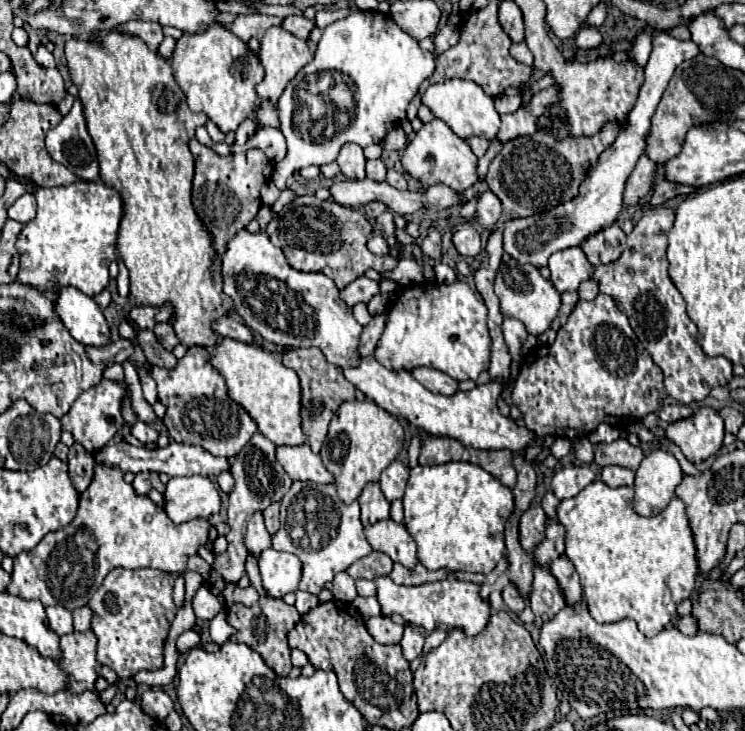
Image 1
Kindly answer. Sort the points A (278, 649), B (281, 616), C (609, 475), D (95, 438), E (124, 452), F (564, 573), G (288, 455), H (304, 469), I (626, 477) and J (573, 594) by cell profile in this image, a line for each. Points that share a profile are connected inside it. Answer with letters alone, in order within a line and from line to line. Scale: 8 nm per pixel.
A B
C I
D
E
F J
G H

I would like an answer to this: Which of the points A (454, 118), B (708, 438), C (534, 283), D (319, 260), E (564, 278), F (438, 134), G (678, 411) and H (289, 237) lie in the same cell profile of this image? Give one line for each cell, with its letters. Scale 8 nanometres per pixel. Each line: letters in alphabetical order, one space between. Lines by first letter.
A
B
C
D H
E
F
G

